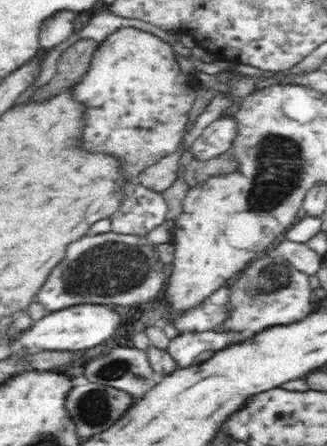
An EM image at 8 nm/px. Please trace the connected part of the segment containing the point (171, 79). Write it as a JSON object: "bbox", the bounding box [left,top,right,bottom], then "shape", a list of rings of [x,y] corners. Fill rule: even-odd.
{"bbox":[76,28,202,180],"shape":[[[133,28],[118,29],[100,42],[91,67],[76,87],[77,99],[85,101],[91,109],[87,131],[83,131],[85,147],[95,153],[107,151],[109,155],[121,155],[129,180],[138,177],[146,167],[154,165],[162,157],[177,151],[186,134],[187,113],[191,111],[197,91],[202,87],[200,84],[196,91],[187,89],[187,81],[183,79],[184,73],[179,70],[174,54],[171,45],[153,33]]]}

